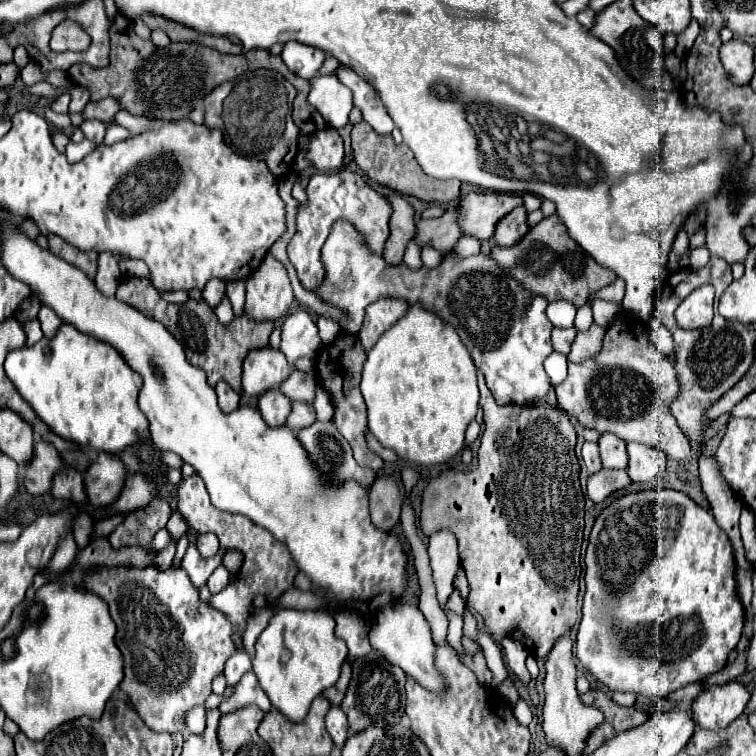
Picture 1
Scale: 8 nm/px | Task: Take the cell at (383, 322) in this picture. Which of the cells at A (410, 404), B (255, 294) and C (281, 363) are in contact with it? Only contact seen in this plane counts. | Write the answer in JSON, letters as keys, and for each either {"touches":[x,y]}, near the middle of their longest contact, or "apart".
{"A":{"touches":[389,328]},"B":"apart","C":"apart"}

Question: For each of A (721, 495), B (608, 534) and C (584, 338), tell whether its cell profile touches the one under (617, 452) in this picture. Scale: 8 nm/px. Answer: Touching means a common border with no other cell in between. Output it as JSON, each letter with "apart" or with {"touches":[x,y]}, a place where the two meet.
{"A":"apart","B":"apart","C":"apart"}

